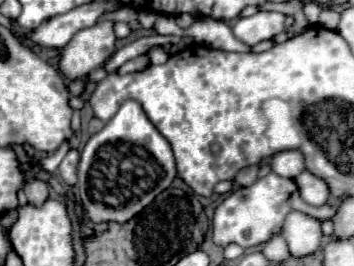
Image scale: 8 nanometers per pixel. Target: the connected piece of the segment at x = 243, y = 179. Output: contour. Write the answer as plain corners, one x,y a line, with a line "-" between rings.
250,165
248,169
244,167
244,169
236,175
236,183
238,183
240,187
248,187
250,183
256,181
256,177
258,177
258,169
260,169
260,165

